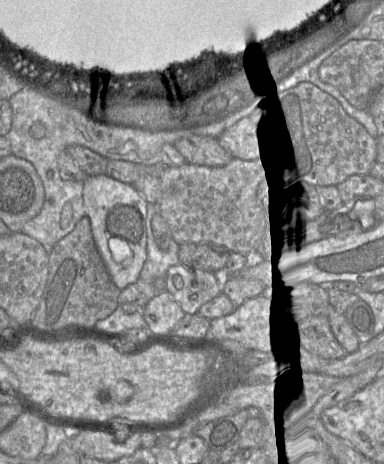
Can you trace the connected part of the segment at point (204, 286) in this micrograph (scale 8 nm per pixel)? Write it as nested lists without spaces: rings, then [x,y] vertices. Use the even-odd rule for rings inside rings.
[[[177,264],[165,275],[166,291],[185,314],[197,314],[199,308],[222,291],[222,276]]]

